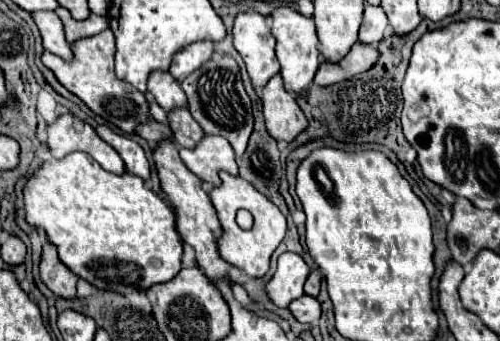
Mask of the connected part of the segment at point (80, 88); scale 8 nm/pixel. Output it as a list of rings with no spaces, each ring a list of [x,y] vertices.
[[[111,29],[101,31],[93,37],[81,39],[77,43],[73,43],[71,47],[75,49],[75,61],[71,61],[71,63],[63,61],[61,57],[55,57],[49,51],[45,51],[41,57],[43,63],[55,73],[55,77],[59,79],[59,83],[63,87],[67,87],[79,99],[83,99],[91,111],[95,111],[103,119],[111,121],[113,125],[117,125],[125,133],[135,133],[135,129],[141,123],[147,123],[151,119],[149,101],[145,99],[145,95],[139,93],[137,89],[131,89],[131,85],[127,85],[125,81],[119,81],[113,73],[115,37],[113,37]]]

